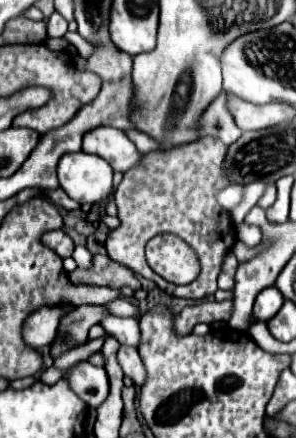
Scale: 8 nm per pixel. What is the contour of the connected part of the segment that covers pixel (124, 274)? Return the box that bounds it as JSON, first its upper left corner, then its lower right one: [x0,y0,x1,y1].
[69,254,139,290]

